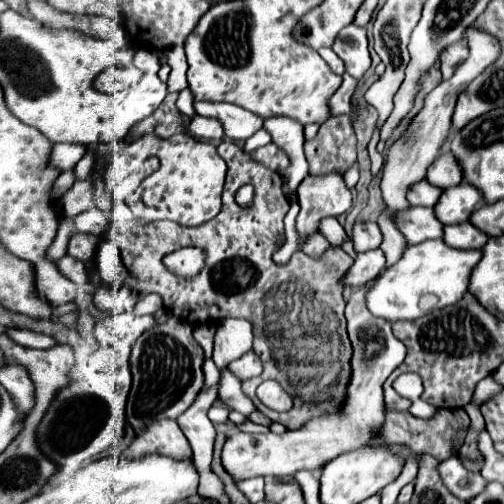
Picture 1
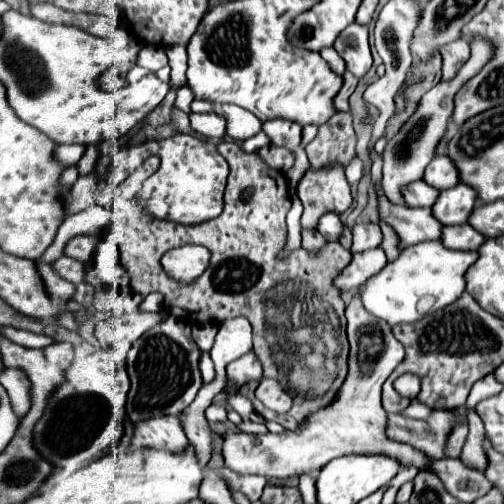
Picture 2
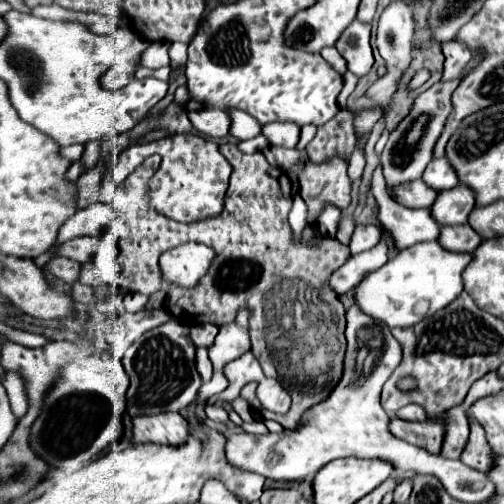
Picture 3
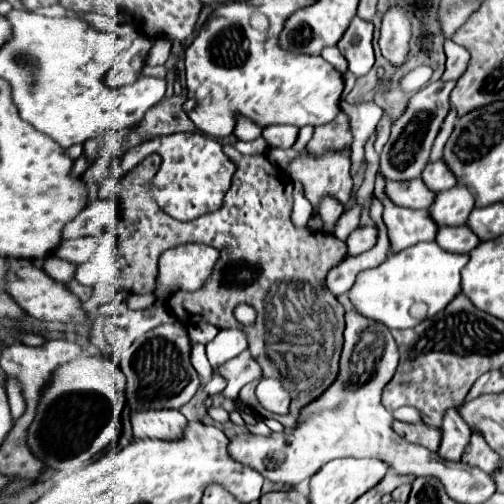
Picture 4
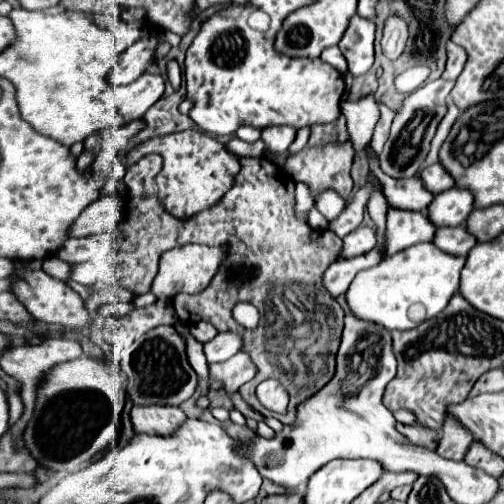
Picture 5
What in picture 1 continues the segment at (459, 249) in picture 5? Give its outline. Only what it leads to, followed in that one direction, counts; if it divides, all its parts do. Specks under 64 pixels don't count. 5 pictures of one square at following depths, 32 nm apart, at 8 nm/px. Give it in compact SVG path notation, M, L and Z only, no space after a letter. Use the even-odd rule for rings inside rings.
M470 222L456 224L456 226L444 226L444 242L450 248L460 248L460 250L476 250L486 244L488 236L474 228Z

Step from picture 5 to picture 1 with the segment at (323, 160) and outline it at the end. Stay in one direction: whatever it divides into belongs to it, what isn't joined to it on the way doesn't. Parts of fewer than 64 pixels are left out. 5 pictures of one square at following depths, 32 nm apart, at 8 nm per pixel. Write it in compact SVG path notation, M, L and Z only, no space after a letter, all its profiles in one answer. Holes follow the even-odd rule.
M332 172L328 176L308 174L298 186L298 202L302 210L296 222L302 244L306 234L318 230L324 216L340 216L348 212L352 206L352 194L340 172Z

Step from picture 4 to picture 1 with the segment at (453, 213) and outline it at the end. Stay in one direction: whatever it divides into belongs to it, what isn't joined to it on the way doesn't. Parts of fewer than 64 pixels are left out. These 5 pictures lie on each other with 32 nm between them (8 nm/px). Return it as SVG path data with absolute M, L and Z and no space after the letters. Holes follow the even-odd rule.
M462 182L442 192L438 204L434 206L434 212L442 224L462 224L470 218L480 200L480 192L474 186Z

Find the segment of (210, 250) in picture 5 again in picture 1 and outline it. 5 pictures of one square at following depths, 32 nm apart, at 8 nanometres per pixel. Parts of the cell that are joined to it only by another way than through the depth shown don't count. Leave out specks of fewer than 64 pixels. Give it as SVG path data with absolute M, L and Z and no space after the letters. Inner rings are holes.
M184 247L165 256L163 263L172 274L180 278L190 278L202 272L205 257L205 252L200 248Z

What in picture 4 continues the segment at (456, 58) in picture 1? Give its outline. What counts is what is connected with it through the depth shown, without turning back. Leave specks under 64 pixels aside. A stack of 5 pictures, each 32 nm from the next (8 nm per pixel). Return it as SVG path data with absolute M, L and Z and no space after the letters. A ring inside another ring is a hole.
M446 40L444 44L446 50L446 72L442 76L442 80L458 80L460 74L466 70L466 64L470 60L470 54L466 48L454 44L452 40Z

